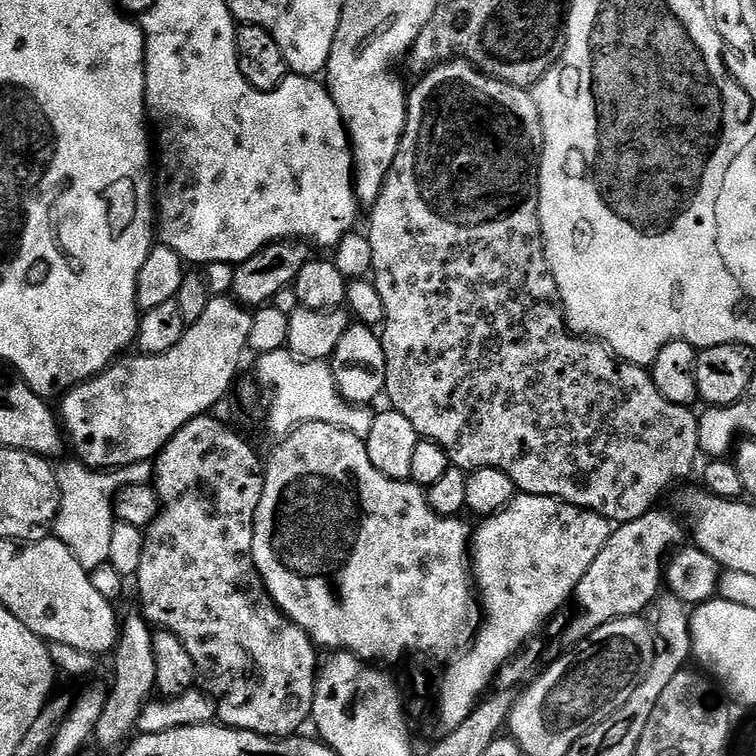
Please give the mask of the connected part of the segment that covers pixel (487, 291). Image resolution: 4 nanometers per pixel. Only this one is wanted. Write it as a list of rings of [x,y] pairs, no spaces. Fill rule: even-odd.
[[[459,58],[445,60],[443,64],[437,64],[435,68],[428,69],[417,80],[420,81],[413,88],[411,85],[408,92],[408,121],[400,139],[398,152],[394,154],[394,162],[390,166],[388,177],[384,179],[384,189],[381,190],[376,203],[371,205],[370,212],[372,212],[372,217],[368,220],[368,228],[366,227],[370,250],[374,250],[374,262],[372,263],[370,276],[376,285],[378,294],[382,298],[382,306],[386,306],[385,321],[382,325],[382,339],[384,342],[384,353],[386,354],[386,382],[384,383],[386,400],[392,403],[389,405],[391,405],[394,411],[402,414],[402,418],[406,418],[411,422],[414,430],[420,437],[426,440],[433,440],[438,446],[442,446],[446,450],[449,461],[457,468],[465,470],[474,468],[502,470],[506,474],[510,474],[510,478],[523,495],[549,496],[555,500],[565,500],[568,504],[598,513],[599,516],[606,518],[616,526],[626,522],[634,522],[634,518],[642,518],[642,514],[653,511],[659,505],[656,503],[663,498],[664,492],[670,491],[675,484],[682,483],[695,470],[696,456],[699,457],[701,455],[700,422],[697,413],[692,408],[678,406],[660,393],[658,386],[652,381],[652,373],[648,368],[640,368],[636,364],[631,364],[628,360],[619,360],[616,353],[602,340],[593,340],[587,336],[577,336],[569,328],[568,321],[564,319],[564,303],[560,300],[558,282],[554,282],[554,274],[550,270],[548,259],[544,253],[544,235],[540,225],[540,149],[544,146],[544,135],[542,134],[536,99],[532,96],[529,89],[519,88],[513,84],[503,84],[501,80],[495,80],[493,76],[479,72],[473,64],[469,64],[468,61]]]

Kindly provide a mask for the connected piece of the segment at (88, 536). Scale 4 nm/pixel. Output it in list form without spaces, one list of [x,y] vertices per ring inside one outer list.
[[[68,458],[64,465],[56,468],[56,481],[60,491],[60,513],[54,525],[55,539],[61,540],[78,558],[78,562],[89,570],[100,568],[110,558],[110,534],[118,522],[114,515],[116,494],[128,484],[147,484],[153,479],[151,463],[137,464],[134,472],[124,470],[93,470],[75,458]]]

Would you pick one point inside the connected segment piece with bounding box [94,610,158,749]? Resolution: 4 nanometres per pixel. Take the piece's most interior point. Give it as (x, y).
(133, 685)

